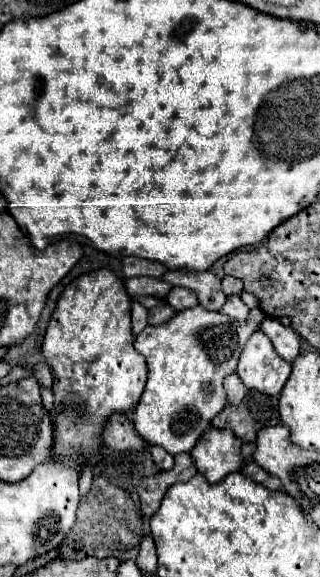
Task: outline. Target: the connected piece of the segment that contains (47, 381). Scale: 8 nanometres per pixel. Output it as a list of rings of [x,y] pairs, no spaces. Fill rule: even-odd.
[[[39,363],[39,365],[33,369],[33,373],[35,373],[35,377],[37,377],[39,383],[43,383],[45,387],[51,387],[53,375],[51,375],[51,371],[49,371],[49,367],[47,367],[45,363]]]

